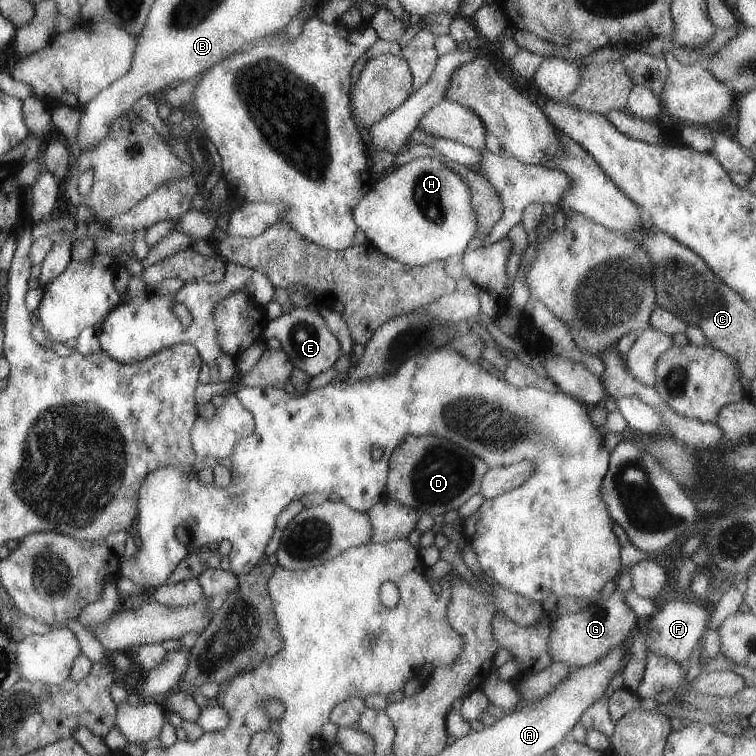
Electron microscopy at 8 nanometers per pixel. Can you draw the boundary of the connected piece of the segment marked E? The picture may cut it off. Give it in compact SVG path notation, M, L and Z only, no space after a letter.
M315 306L292 309L288 314L282 313L280 317L268 322L268 326L262 330L262 340L270 338L278 338L282 344L281 349L286 352L290 362L309 374L311 378L332 369L341 356L338 338L328 329Z

